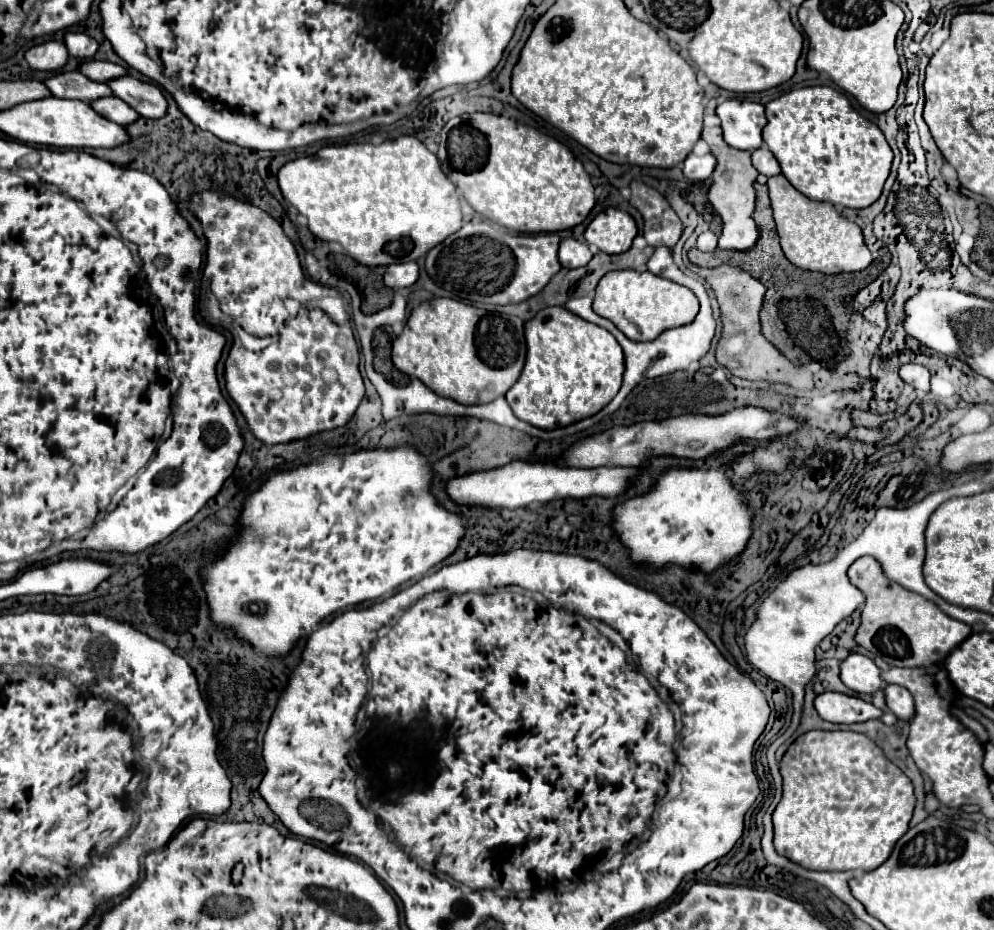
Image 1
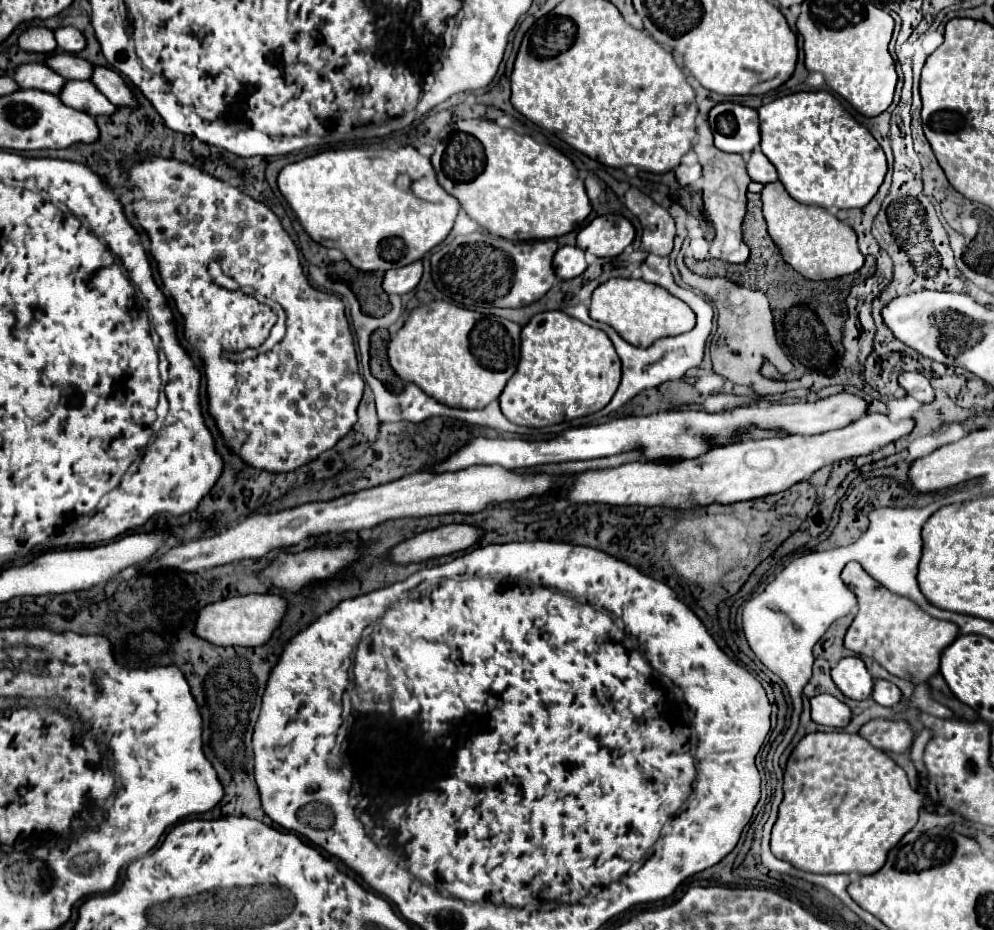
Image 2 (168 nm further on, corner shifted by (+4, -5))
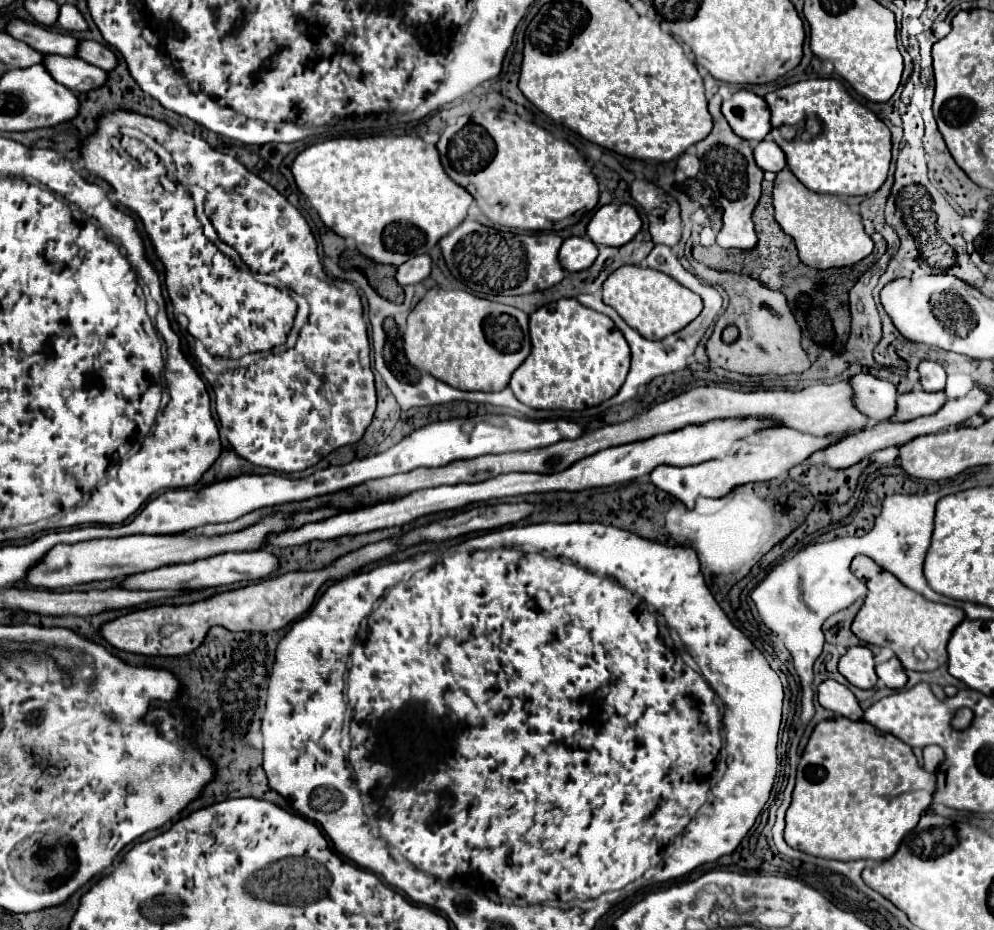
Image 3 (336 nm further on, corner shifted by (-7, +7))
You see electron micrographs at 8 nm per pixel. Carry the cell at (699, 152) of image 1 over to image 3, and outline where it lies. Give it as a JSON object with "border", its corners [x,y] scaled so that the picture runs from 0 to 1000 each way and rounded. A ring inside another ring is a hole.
{"border":[[[689,163],[687,168],[681,170],[681,181],[691,189],[697,191],[703,185],[703,169],[695,163]]]}

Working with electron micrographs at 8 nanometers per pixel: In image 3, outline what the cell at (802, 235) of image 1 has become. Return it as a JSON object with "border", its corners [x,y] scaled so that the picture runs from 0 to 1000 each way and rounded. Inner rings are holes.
{"border":[[[794,181],[782,185],[780,202],[778,202],[778,224],[780,237],[800,258],[804,277],[808,284],[824,290],[856,286],[878,271],[878,258],[872,256],[866,232],[856,228],[852,219],[848,219],[838,209],[820,209],[810,202]]]}

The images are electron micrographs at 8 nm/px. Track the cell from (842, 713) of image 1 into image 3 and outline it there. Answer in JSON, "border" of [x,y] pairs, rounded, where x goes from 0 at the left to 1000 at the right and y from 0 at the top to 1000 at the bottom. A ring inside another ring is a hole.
{"border":[[[830,731],[824,738],[822,753],[828,761],[838,763],[854,774],[868,774],[868,763],[858,744],[840,731]]]}

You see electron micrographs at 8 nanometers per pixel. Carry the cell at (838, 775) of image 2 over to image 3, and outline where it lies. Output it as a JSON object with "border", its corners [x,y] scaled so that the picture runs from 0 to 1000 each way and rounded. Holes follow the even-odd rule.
{"border":[[[852,772],[828,774],[820,781],[802,826],[802,843],[798,862],[792,871],[790,905],[810,918],[836,925],[892,925],[896,923],[908,899],[914,897],[927,875],[935,871],[941,852],[941,832],[923,822],[914,800],[898,789],[886,787],[874,776],[858,776]]]}

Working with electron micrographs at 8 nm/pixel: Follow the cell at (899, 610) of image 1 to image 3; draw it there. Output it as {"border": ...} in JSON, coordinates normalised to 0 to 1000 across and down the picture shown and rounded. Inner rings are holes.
{"border":[[[862,598],[856,604],[856,615],[872,630],[868,654],[862,658],[856,677],[858,682],[880,695],[892,695],[906,710],[910,720],[941,720],[953,712],[953,690],[963,671],[971,667],[967,654],[951,652],[929,643],[927,639],[908,630],[896,615],[882,609],[872,598]]]}

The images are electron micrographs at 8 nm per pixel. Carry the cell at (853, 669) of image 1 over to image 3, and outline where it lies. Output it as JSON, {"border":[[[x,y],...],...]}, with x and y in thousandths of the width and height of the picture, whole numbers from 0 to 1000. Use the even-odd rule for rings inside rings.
{"border":[[[860,695],[854,697],[844,710],[844,723],[862,740],[878,740],[882,735],[880,710],[874,697]]]}

